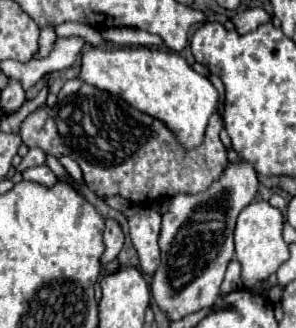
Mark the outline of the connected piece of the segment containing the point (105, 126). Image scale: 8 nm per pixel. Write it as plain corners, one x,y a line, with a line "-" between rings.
72,79
66,81
64,87
60,89
58,95
58,103
54,107
42,107
38,111
34,111
20,127
20,137
28,147
38,145
42,151
60,157
60,155
68,155
72,157
84,175
86,185
100,197
114,197
120,195
128,201
140,203
140,205
148,205
156,199
164,199
164,197
174,197
178,193
200,193
206,191
210,187
212,181
216,181
222,173
222,169
226,167
228,159
226,159
226,147
220,141
220,129
222,129
222,117
218,113
218,109
214,111
214,115
208,121
206,127
206,135
202,145
198,145
198,149
184,149
176,137
174,131
170,131
166,127
166,123
162,123
160,119
154,119
134,107
130,107
124,99
110,95
106,91
100,91
80,79

